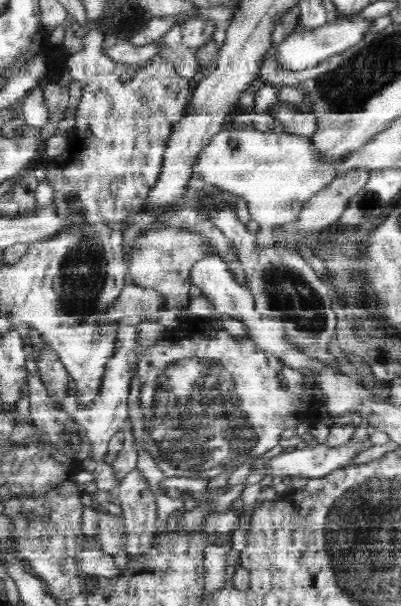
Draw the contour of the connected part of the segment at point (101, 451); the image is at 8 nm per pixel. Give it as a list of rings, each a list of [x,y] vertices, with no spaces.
[[[120,325],[119,333],[115,339],[116,352],[108,359],[102,382],[96,395],[95,401],[88,408],[81,408],[76,404],[75,396],[68,392],[64,400],[54,400],[55,407],[62,412],[66,412],[75,422],[86,431],[90,443],[90,460],[105,461],[108,456],[108,444],[114,434],[122,430],[127,424],[129,416],[129,384],[133,377],[133,370],[136,369],[138,360],[142,356],[142,349],[138,345],[137,325]]]

